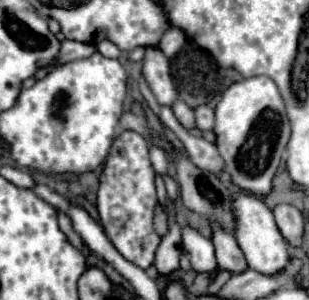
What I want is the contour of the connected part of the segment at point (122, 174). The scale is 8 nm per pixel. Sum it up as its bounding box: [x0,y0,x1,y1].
[97,131,161,269]

